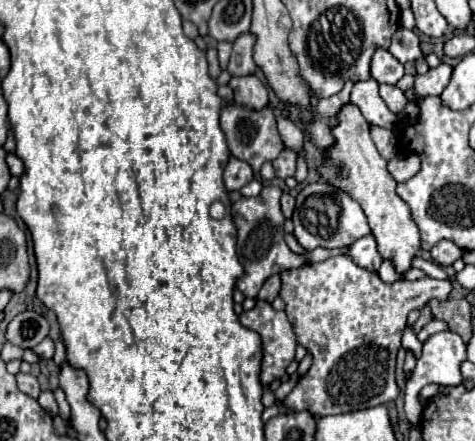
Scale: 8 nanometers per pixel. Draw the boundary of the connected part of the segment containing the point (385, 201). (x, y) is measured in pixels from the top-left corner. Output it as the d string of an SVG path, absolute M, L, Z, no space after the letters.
M347 103L339 109L339 125L331 129L335 137L335 145L327 149L327 157L319 165L319 175L337 189L343 189L349 197L353 197L365 211L369 227L377 239L379 253L383 259L391 259L397 273L405 273L411 267L411 259L419 249L419 231L415 221L411 219L409 205L395 193L395 179L387 171L387 161L379 155L371 135L369 125L363 121L363 115L355 105Z

